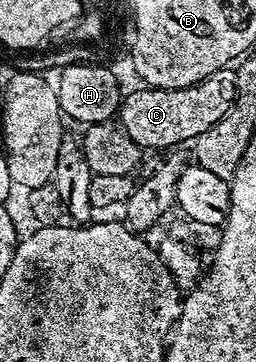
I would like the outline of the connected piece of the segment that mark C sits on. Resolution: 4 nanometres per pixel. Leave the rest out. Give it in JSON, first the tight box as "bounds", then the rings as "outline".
{"bounds":[119,67,237,151],"outline":[[[226,67],[182,89],[144,87],[134,93],[124,94],[119,106],[119,122],[142,150],[169,151],[182,143],[196,141],[199,135],[203,135],[203,131],[215,127],[215,123],[219,123],[219,119],[231,111],[236,98],[237,74],[232,68]]]}

